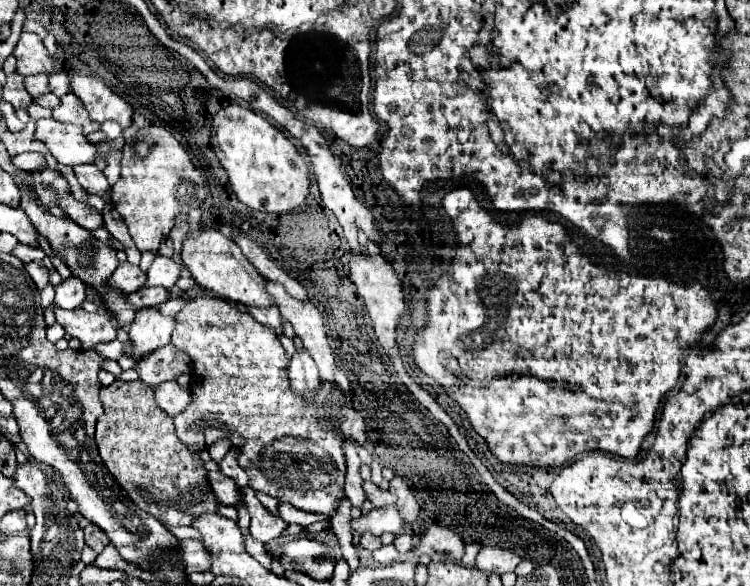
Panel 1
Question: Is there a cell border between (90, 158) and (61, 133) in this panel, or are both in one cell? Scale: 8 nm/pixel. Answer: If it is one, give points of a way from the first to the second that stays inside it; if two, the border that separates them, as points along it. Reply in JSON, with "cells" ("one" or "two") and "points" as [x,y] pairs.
{"cells":"one","points":[[74,148]]}

